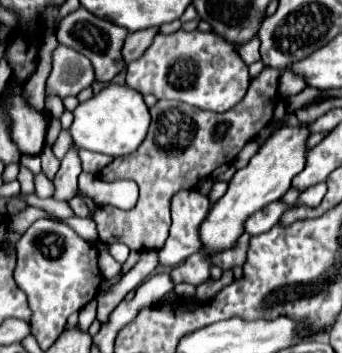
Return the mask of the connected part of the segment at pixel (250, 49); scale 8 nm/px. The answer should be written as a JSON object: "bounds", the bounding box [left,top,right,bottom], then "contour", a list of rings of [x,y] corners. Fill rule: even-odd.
{"bounds":[238,36,260,66],"contour":[[[254,36],[250,42],[246,42],[246,44],[242,44],[242,46],[238,48],[238,54],[242,56],[242,60],[244,60],[246,66],[250,66],[252,62],[260,60],[260,52],[258,52],[258,48],[260,48],[260,40],[258,40],[256,36]]]}

